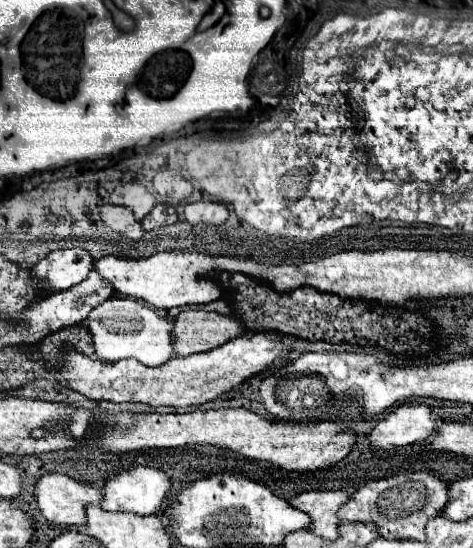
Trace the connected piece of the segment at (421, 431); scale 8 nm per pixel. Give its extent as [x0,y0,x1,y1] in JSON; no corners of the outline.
[368,403,434,453]

